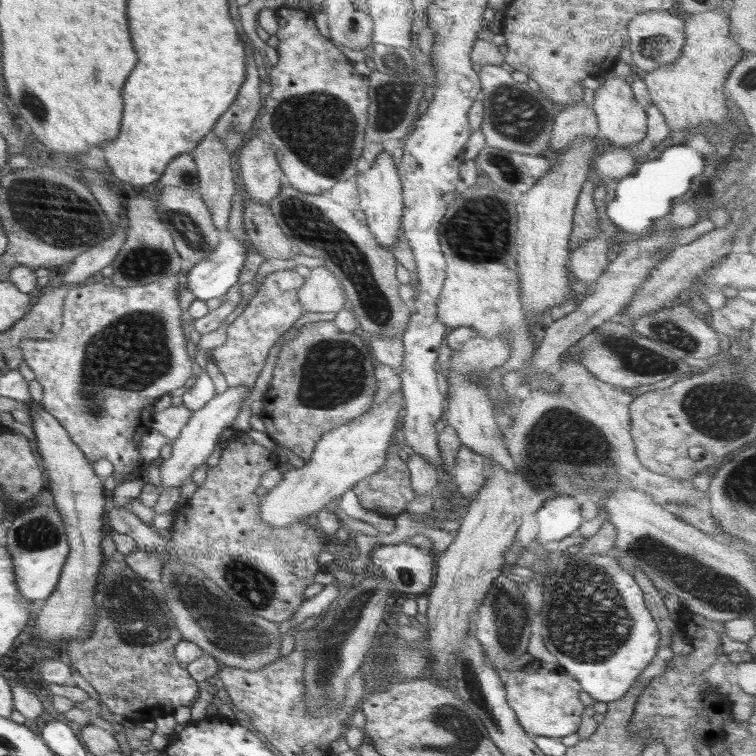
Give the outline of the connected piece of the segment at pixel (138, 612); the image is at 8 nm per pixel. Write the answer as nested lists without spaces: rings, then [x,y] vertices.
[[[108,536],[101,540],[101,549],[103,561],[93,594],[98,617],[94,621],[93,633],[85,639],[70,639],[65,645],[72,667],[98,693],[102,706],[118,719],[125,719],[135,726],[166,714],[174,715],[179,706],[191,707],[199,696],[200,688],[184,667],[180,667],[180,661],[175,657],[175,646],[183,638],[165,603],[161,581],[149,581],[136,574],[127,565],[125,555],[116,549],[114,541]]]

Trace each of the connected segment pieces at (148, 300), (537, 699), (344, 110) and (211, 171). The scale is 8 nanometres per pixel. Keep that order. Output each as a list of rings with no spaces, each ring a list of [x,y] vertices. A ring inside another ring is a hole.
[[[188,264],[187,268],[176,276],[166,276],[159,279],[158,282],[128,288],[118,288],[118,286],[114,285],[106,286],[103,283],[94,284],[90,281],[86,284],[72,286],[69,288],[67,297],[63,302],[63,323],[59,334],[54,336],[52,340],[31,341],[23,339],[19,344],[19,350],[24,356],[23,360],[30,366],[32,372],[34,372],[36,382],[39,382],[43,388],[43,398],[41,400],[43,408],[52,414],[58,422],[62,423],[62,426],[68,431],[72,442],[84,453],[86,460],[91,465],[93,462],[100,460],[100,458],[105,458],[112,463],[112,466],[114,466],[113,477],[118,484],[130,482],[142,472],[139,465],[139,450],[141,450],[141,442],[145,435],[153,430],[154,403],[164,394],[182,387],[192,375],[192,360],[188,355],[187,340],[181,327],[182,320],[186,316],[178,304],[176,292],[180,287],[186,288],[188,271],[192,267],[192,264]]]
[[[533,661],[516,672],[503,675],[506,699],[518,723],[531,737],[562,738],[577,732],[585,706],[580,701],[580,684],[560,669]]]
[[[281,7],[276,13],[279,24],[278,62],[269,71],[273,91],[264,96],[261,132],[275,148],[275,157],[289,184],[298,192],[321,194],[340,180],[355,178],[363,149],[369,107],[369,80],[354,69],[354,64],[316,28],[310,12],[296,7]]]
[[[212,131],[204,136],[198,143],[198,146],[193,148],[190,153],[197,166],[198,192],[201,194],[202,200],[204,200],[208,212],[210,212],[210,220],[212,220],[214,228],[220,234],[223,234],[228,228],[233,196],[237,193],[234,187],[235,182],[232,181],[234,174],[232,173],[232,167],[230,167],[232,153],[224,146],[222,139],[218,138]]]

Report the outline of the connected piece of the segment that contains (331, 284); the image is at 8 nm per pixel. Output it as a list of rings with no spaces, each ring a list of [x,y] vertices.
[[[326,266],[312,269],[309,278],[298,289],[299,302],[310,312],[339,312],[348,307],[345,290]]]

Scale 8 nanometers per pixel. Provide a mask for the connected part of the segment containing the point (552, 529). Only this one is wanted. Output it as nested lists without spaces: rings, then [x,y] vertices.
[[[558,495],[543,503],[535,512],[539,524],[536,538],[540,544],[560,541],[565,536],[572,535],[578,526],[584,526],[581,505],[582,501],[572,495]]]

